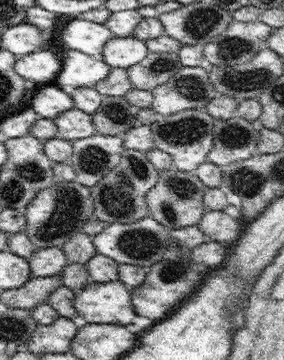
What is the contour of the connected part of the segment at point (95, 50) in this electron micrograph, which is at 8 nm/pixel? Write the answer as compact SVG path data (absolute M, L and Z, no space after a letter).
M81 17L69 21L62 32L62 43L68 49L79 50L100 57L105 44L112 38L105 24L83 20Z

